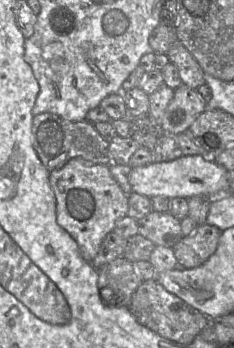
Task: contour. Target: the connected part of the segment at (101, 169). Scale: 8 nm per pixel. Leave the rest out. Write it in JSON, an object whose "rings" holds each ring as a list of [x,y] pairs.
{"rings":[[[81,158],[72,159],[62,168],[49,172],[49,183],[56,200],[57,224],[75,240],[81,257],[91,263],[106,235],[113,231],[117,221],[127,216],[128,195],[111,175],[109,165]]]}

